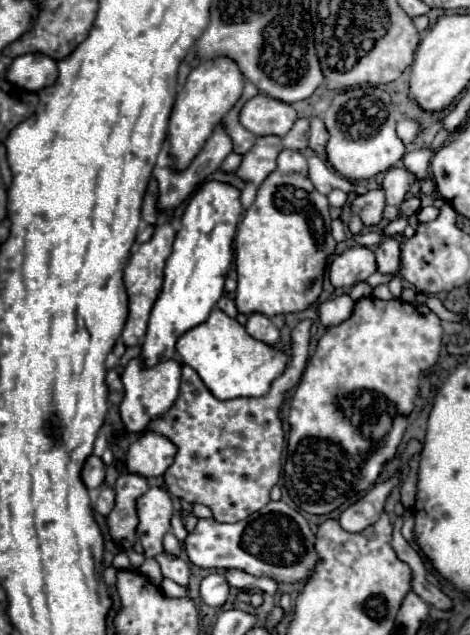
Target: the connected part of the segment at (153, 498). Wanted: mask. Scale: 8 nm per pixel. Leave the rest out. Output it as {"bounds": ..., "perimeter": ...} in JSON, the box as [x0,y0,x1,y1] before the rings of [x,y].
{"bounds":[136,487,174,585],"perimeter":[[[150,487],[136,503],[138,509],[138,539],[144,547],[146,561],[140,565],[140,573],[154,585],[160,585],[162,571],[160,565],[154,561],[156,555],[162,553],[162,537],[170,529],[170,519],[174,513],[172,499],[166,489]]]}

